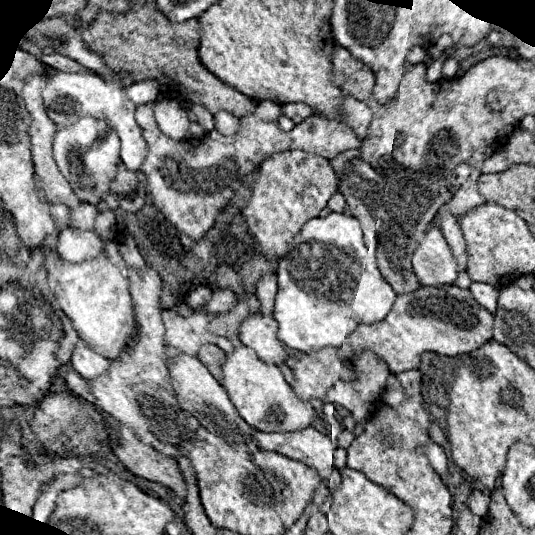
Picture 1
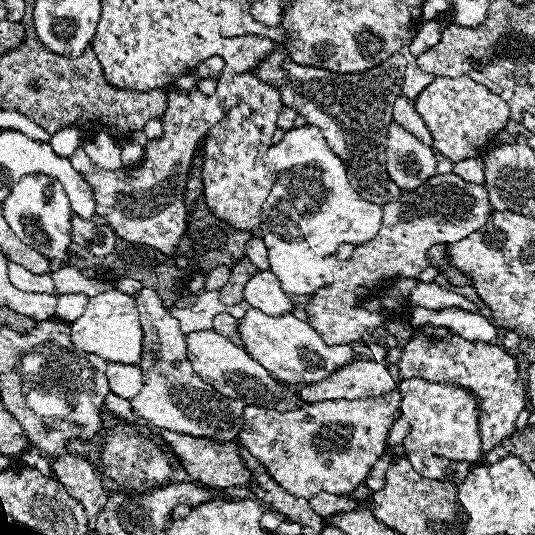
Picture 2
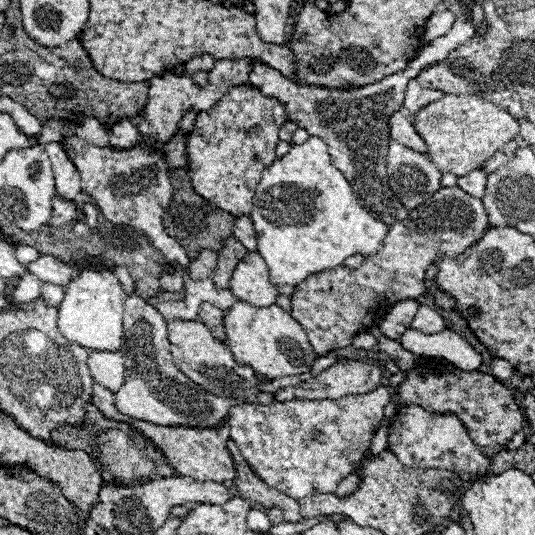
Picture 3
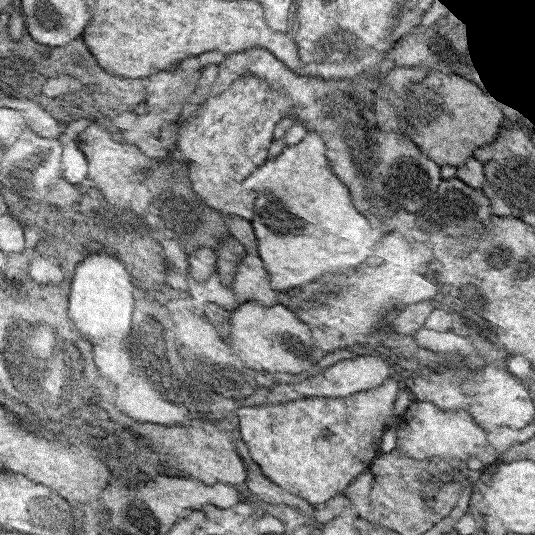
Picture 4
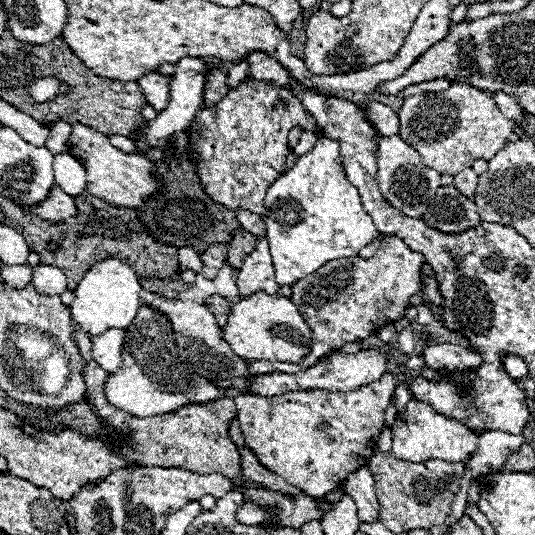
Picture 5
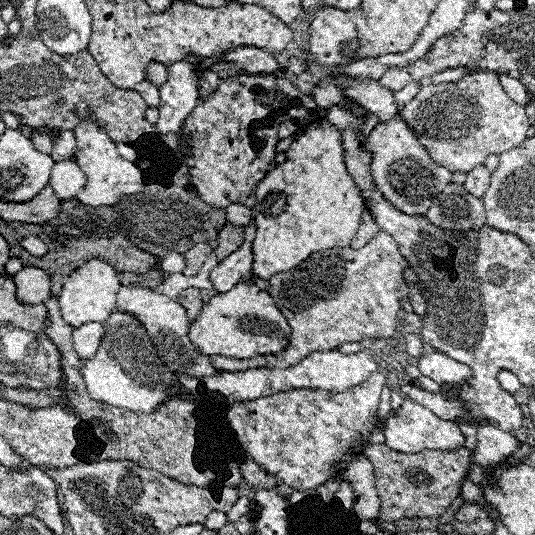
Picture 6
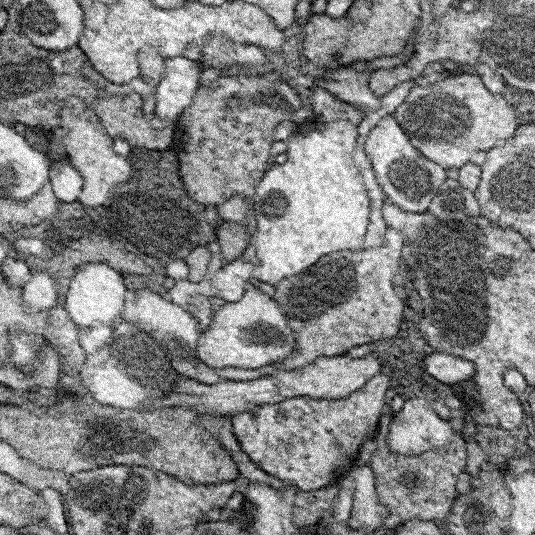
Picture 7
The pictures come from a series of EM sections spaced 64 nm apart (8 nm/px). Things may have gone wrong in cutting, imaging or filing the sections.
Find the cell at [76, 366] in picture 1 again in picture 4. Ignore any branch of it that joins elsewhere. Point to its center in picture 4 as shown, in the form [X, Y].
[112, 359]

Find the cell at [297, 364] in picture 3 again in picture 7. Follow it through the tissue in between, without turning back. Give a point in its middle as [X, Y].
[250, 334]

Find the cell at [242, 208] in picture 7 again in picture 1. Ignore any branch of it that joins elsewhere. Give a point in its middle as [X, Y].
[267, 288]

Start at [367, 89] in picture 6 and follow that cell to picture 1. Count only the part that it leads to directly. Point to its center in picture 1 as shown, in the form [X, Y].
[449, 227]

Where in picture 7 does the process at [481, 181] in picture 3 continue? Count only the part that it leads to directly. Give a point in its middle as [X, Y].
[470, 174]

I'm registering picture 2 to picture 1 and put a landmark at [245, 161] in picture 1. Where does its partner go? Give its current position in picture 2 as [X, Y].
[190, 156]

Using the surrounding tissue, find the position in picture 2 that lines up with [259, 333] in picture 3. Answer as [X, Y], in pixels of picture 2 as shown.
[269, 337]

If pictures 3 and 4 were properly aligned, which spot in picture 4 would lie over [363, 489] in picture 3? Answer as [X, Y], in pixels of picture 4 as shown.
[376, 488]

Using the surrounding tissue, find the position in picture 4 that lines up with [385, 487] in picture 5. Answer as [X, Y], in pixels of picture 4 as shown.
[387, 486]

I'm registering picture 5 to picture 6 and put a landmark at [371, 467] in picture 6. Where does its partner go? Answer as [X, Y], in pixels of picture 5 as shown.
[375, 476]

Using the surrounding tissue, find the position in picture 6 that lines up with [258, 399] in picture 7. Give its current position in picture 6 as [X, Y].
[250, 393]

